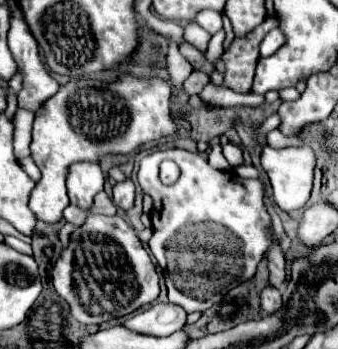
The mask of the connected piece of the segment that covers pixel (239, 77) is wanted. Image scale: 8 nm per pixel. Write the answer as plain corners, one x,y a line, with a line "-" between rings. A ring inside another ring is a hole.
272,16
272,18
266,18
260,26
256,26
246,36
232,40
232,44
222,54
222,60
226,64
226,74
224,74
226,88
238,93
251,91
254,68
258,62
258,46
268,30
278,27
279,18

